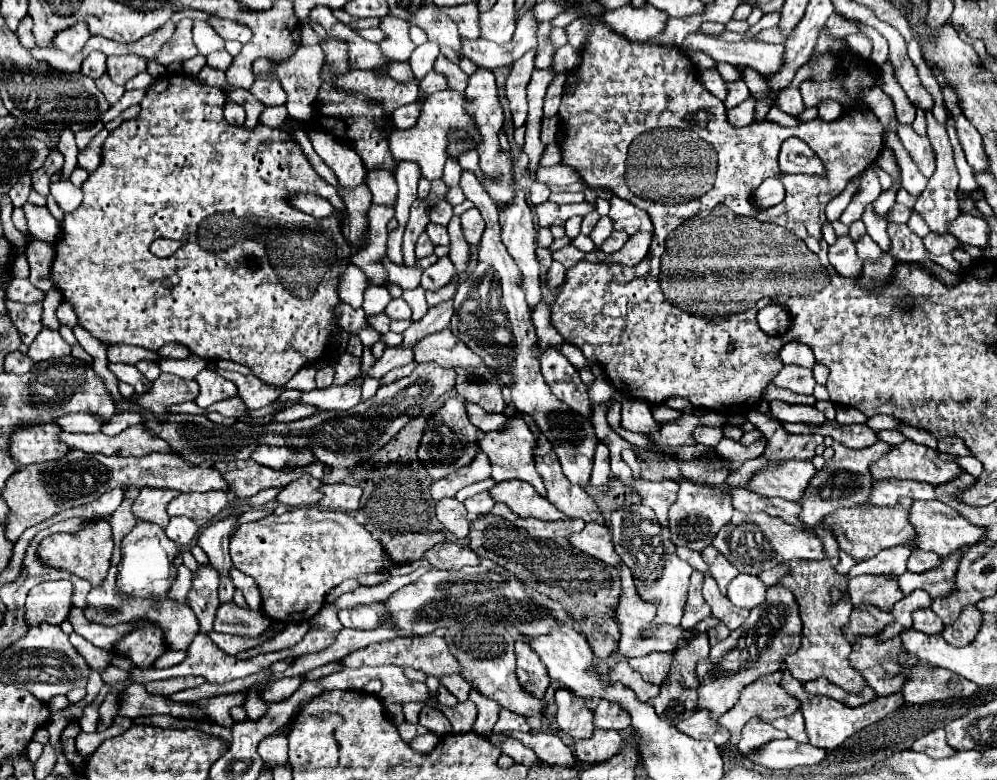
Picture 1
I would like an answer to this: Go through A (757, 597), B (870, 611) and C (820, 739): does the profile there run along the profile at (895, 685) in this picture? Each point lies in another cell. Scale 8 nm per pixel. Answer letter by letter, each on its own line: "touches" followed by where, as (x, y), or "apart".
A: apart
B: touches (863, 635)
C: touches (889, 694)

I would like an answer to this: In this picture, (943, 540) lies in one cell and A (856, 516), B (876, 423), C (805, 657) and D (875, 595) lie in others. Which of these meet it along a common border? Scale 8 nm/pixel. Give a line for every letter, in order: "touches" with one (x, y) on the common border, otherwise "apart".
A: touches (911, 523)
B: apart
C: apart
D: apart

